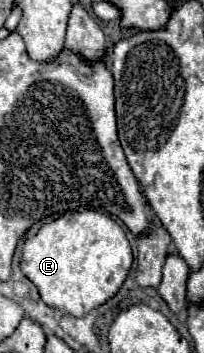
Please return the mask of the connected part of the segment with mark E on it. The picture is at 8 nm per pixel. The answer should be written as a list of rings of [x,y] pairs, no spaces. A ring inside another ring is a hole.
[[[92,209],[67,212],[55,221],[43,225],[35,237],[29,237],[25,241],[21,253],[21,271],[37,285],[41,299],[49,307],[59,309],[63,315],[73,317],[83,317],[91,309],[109,301],[125,283],[131,265],[133,265],[133,253],[125,231],[109,214]]]

